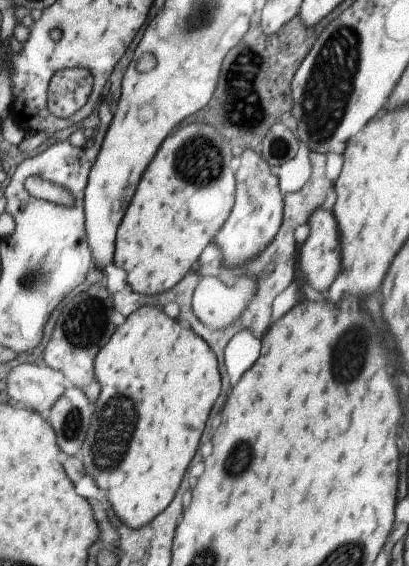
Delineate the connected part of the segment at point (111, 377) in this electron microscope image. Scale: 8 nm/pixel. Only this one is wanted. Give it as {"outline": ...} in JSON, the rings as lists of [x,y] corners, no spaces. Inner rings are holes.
{"outline":[[[142,306],[117,328],[116,335],[101,349],[95,361],[96,377],[102,385],[102,401],[96,402],[94,425],[90,427],[90,437],[82,447],[84,465],[87,473],[98,481],[96,485],[107,490],[108,501],[119,519],[133,528],[149,524],[174,501],[188,467],[198,453],[208,417],[222,393],[223,379],[216,353],[186,325],[168,317],[158,306]],[[136,425],[138,445],[132,443]]]}

